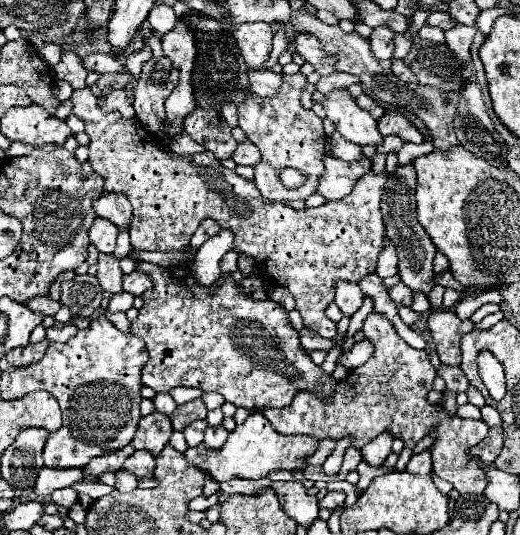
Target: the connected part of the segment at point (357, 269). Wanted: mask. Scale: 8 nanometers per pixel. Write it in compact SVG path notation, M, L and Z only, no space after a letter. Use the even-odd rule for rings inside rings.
M90 87L72 93L72 113L84 121L86 133L92 139L88 161L94 173L104 179L102 191L122 193L134 207L130 225L134 249L186 249L198 225L204 219L214 219L222 229L234 233L232 251L256 259L268 281L290 291L304 327L326 339L334 339L337 324L324 315L324 309L334 301L336 281L346 279L360 283L366 275L376 271L384 239L380 197L386 173L376 175L370 171L358 179L348 197L296 211L282 203L266 201L252 181L224 169L210 151L196 155L160 151L156 139L138 125L136 117L124 119L118 111L100 111L98 99Z

